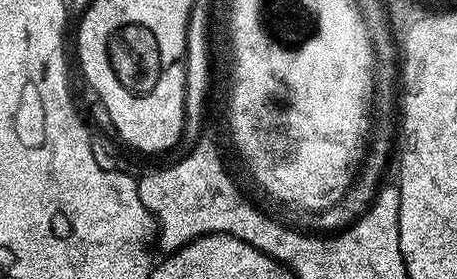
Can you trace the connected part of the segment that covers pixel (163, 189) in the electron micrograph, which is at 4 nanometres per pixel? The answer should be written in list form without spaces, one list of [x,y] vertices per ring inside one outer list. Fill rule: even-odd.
[[[203,139],[198,140],[195,143],[195,147],[185,156],[181,161],[177,162],[175,165],[171,167],[167,167],[165,169],[161,169],[159,171],[155,171],[153,173],[149,173],[143,177],[139,177],[136,184],[136,196],[138,201],[145,204],[147,210],[149,210],[152,216],[155,218],[157,222],[157,245],[163,249],[162,252],[172,253],[176,250],[180,249],[183,245],[187,245],[188,242],[193,241],[199,237],[203,237],[205,234],[211,233],[220,233],[223,229],[223,225],[225,225],[225,221],[227,221],[227,183],[231,182],[231,177],[229,174],[225,173],[224,170],[221,170],[220,163],[217,163],[217,156],[219,156],[219,151],[213,151],[213,147],[211,144],[207,145],[207,142]]]

